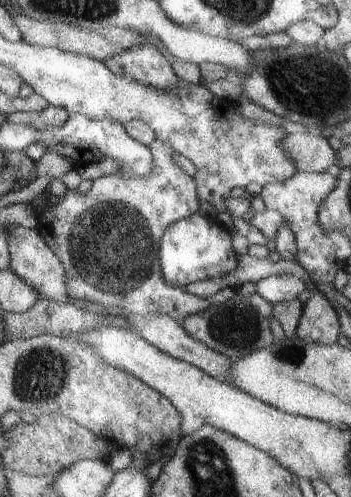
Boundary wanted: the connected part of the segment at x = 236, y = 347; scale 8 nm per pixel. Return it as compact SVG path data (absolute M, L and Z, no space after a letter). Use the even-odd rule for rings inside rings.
M234 298L214 302L204 312L184 318L182 328L192 338L206 344L206 348L212 348L212 350L228 356L232 362L238 358L250 356L262 348L268 348L274 342L274 336L270 334L270 328L268 328L268 320L264 316L260 316L254 306L244 304L244 302L236 302Z

